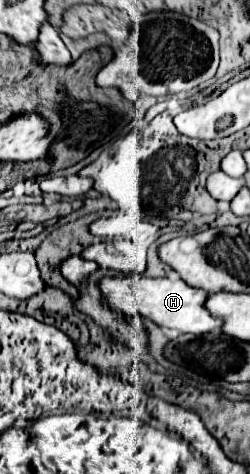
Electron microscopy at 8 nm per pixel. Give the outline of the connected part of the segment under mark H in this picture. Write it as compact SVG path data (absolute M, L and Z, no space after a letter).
M131 274L123 278L103 278L99 286L101 286L101 292L105 294L107 304L113 310L123 312L127 316L137 316L139 312L143 318L149 318L163 328L189 332L189 334L221 332L223 328L223 320L215 318L205 308L209 292L201 288L191 288L181 278L145 278L141 274Z

